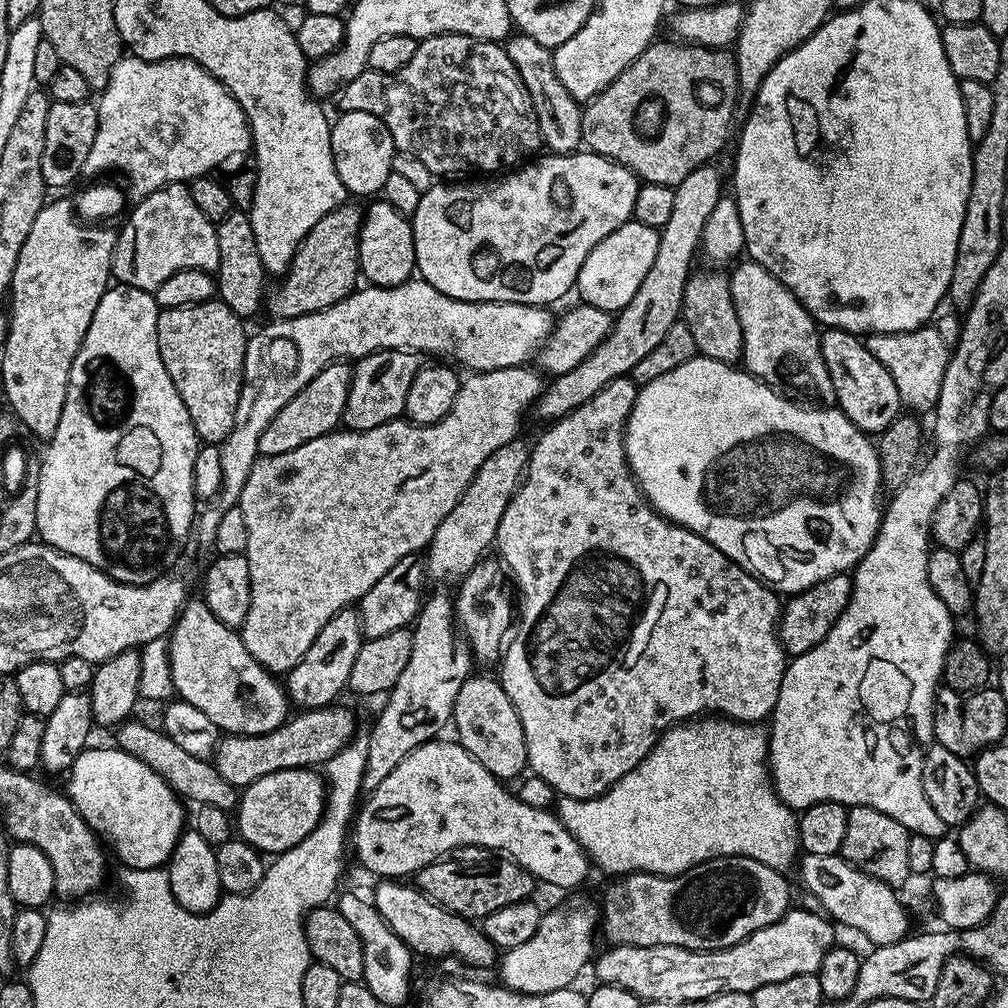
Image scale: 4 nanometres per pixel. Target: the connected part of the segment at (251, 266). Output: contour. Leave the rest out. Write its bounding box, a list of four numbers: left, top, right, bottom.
[214,210,266,318]

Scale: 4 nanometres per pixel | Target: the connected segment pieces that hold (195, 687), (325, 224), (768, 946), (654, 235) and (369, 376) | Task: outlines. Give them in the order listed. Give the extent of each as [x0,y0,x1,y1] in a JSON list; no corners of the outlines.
[[168,598,290,736],[267,202,361,318],[595,907,837,1002],[574,218,659,314],[342,350,422,432]]

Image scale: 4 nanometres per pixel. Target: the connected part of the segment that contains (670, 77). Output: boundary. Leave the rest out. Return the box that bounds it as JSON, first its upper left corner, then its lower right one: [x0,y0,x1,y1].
[582,42,738,188]

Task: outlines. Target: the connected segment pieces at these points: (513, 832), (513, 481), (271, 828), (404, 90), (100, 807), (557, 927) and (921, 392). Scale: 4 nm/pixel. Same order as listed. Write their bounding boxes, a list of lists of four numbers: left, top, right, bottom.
[[350,738,590,888],[426,438,530,584],[234,768,326,854],[339,32,542,178],[66,746,186,870],[499,904,598,996],[863,326,950,413]]

